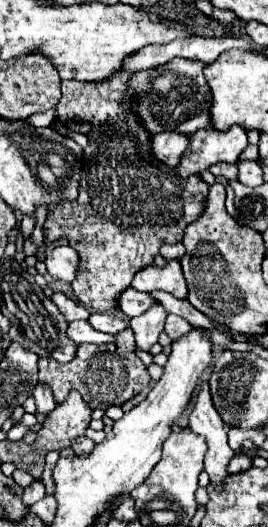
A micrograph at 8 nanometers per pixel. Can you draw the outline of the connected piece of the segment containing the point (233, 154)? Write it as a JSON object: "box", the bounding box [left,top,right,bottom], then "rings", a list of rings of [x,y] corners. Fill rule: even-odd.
{"box":[177,126,247,178],"rings":[[[231,126],[227,132],[217,132],[215,128],[201,128],[193,134],[189,134],[189,150],[181,156],[181,162],[177,164],[177,174],[181,178],[189,178],[191,174],[199,174],[203,170],[209,170],[217,162],[237,162],[239,154],[247,148],[247,132],[241,126]]]}

